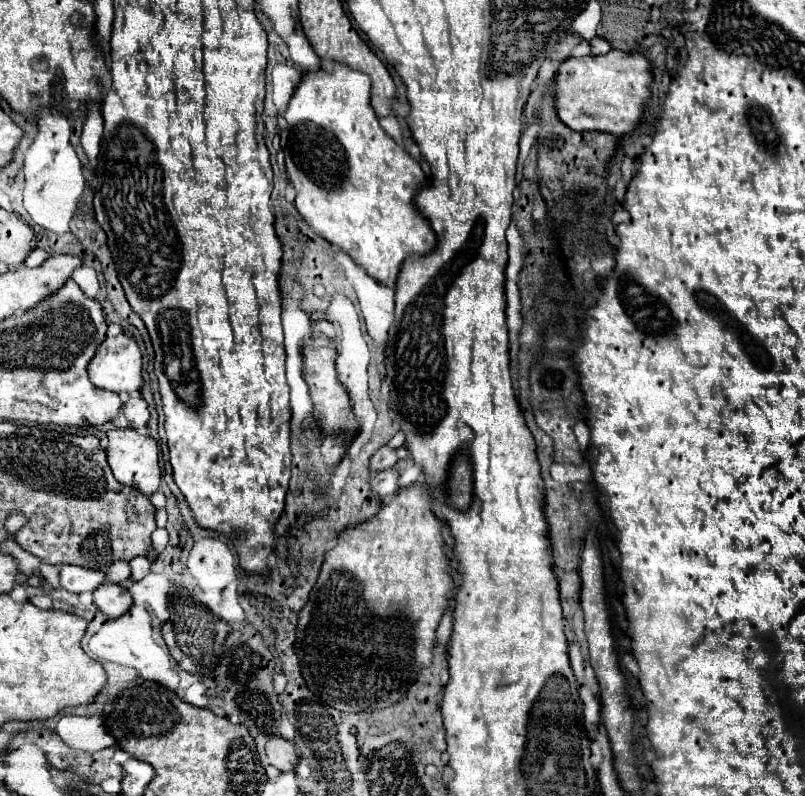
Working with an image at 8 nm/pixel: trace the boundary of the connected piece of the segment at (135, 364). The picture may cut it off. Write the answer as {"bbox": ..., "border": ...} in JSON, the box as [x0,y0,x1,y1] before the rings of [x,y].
{"bbox":[88,332,144,394],"border":[[[124,332],[118,336],[106,336],[88,364],[88,376],[100,390],[116,394],[140,390],[144,378],[138,342]]]}

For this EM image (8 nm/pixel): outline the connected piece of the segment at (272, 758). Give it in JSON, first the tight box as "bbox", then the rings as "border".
{"bbox":[266,736,300,772],"border":[[[274,736],[268,740],[266,754],[268,754],[268,762],[282,772],[294,772],[298,758],[300,758],[294,744],[280,736]]]}

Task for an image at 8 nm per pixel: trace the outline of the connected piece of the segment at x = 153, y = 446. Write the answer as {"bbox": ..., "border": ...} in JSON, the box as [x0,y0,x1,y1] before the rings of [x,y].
{"bbox":[108,428,160,496],"border":[[[112,428],[108,430],[108,464],[114,478],[130,488],[140,490],[144,496],[152,496],[160,488],[160,466],[158,466],[158,442],[150,436],[142,436],[132,428]]]}

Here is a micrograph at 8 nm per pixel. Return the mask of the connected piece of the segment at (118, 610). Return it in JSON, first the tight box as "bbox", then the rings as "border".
{"bbox":[94,582,132,618],"border":[[[108,582],[108,584],[102,584],[94,590],[94,602],[106,616],[118,618],[130,610],[132,596],[126,588]]]}

